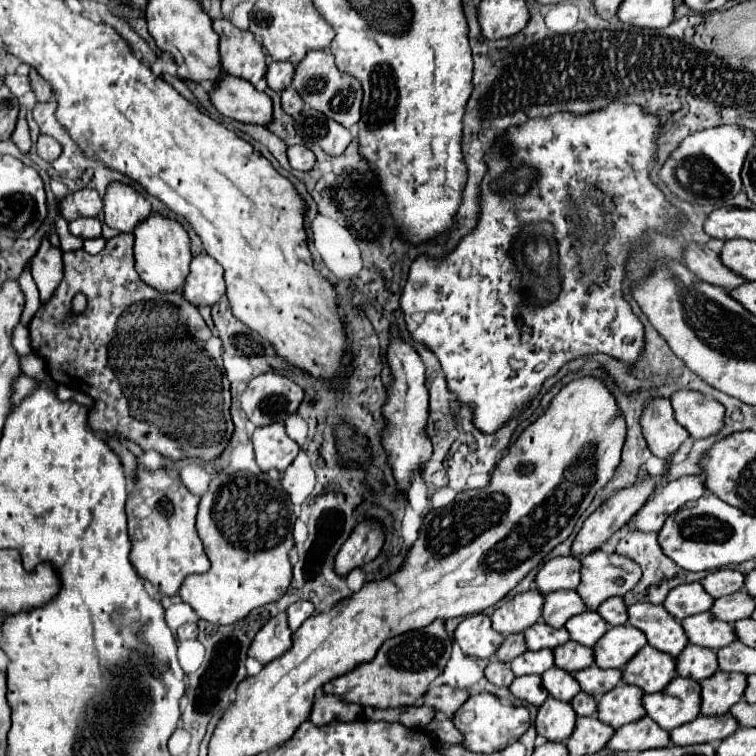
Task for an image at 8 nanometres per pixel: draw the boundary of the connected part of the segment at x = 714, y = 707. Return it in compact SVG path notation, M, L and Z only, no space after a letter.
M716 671L712 677L700 681L702 705L700 715L724 715L734 703L738 703L746 689L746 677L742 673Z

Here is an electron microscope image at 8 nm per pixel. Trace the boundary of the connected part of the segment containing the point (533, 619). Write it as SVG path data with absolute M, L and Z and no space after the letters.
M536 589L520 593L492 613L492 627L502 635L524 633L530 625L540 621L542 603L544 597Z

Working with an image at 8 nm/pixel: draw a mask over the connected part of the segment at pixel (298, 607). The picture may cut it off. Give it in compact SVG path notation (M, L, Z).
M296 601L288 607L288 625L292 631L296 631L308 617L314 615L314 605L310 601Z

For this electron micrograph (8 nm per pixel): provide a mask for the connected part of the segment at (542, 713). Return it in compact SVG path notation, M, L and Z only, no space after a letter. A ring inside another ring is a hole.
M548 697L536 715L536 733L542 735L546 741L566 741L576 723L576 713L570 703L556 701L554 697Z

